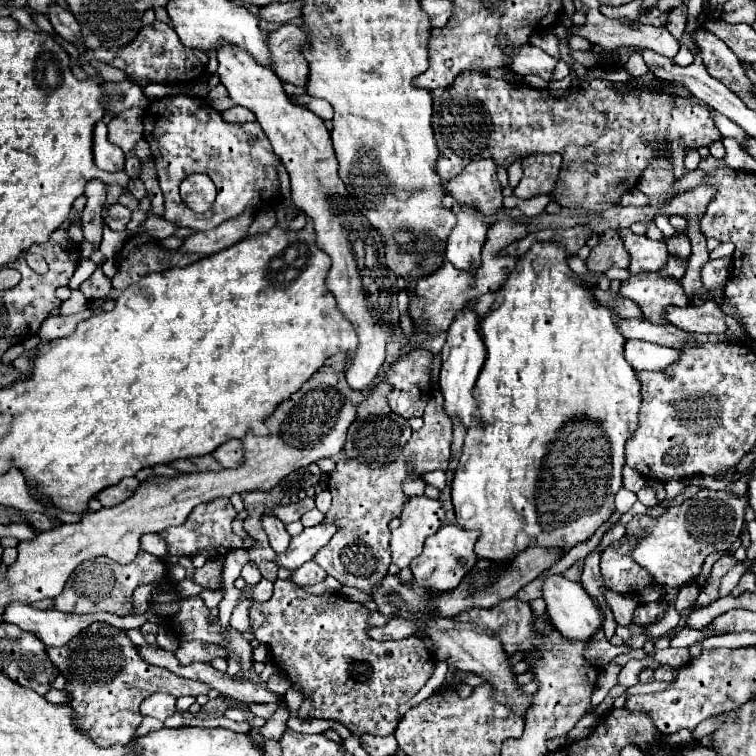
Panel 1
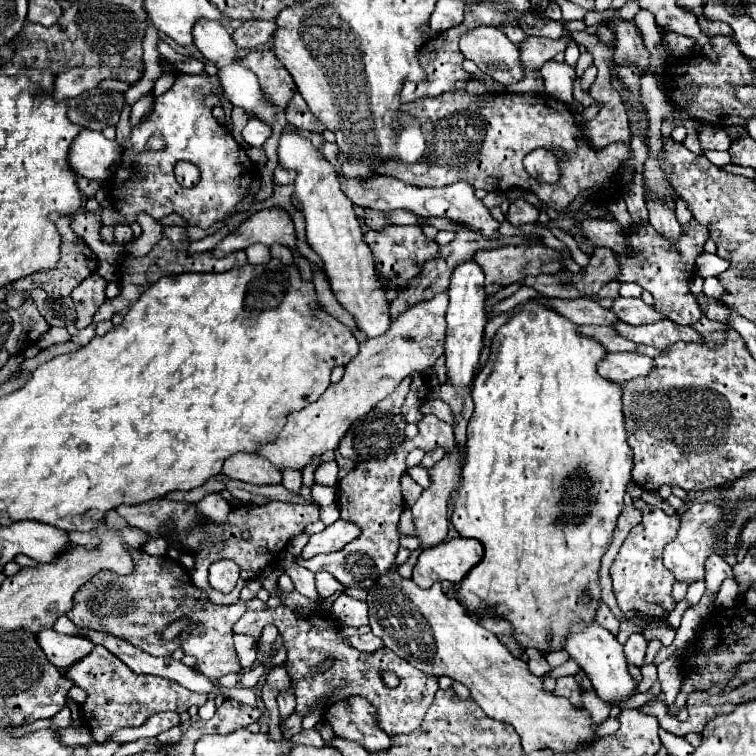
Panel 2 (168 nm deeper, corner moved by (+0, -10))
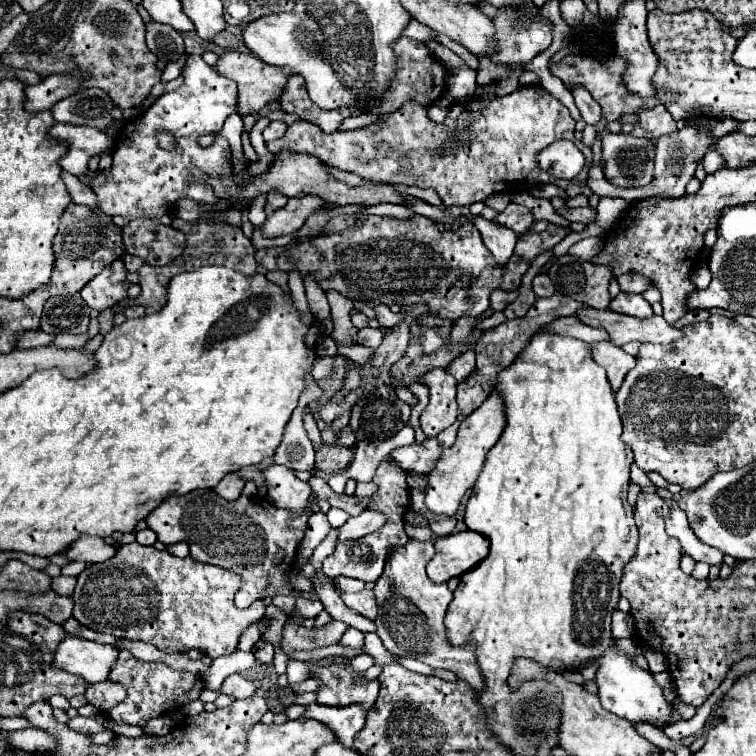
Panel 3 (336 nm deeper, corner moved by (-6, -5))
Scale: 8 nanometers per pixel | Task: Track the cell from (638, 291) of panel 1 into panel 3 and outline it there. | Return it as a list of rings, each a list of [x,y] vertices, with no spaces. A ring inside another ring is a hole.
[[[619,292],[619,296],[609,304],[609,308],[613,308],[613,312],[635,316],[635,318],[651,318],[653,316],[651,304],[641,294]]]

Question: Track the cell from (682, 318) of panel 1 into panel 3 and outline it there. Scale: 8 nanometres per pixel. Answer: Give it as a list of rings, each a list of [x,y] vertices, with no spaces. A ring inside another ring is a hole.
[[[585,308],[585,310],[579,310],[577,318],[583,324],[607,328],[607,332],[611,336],[611,342],[617,344],[617,346],[623,346],[631,340],[669,344],[673,340],[683,338],[683,330],[667,324],[663,316],[651,316],[651,318],[639,320],[639,318],[633,318],[633,316],[617,314],[609,308],[607,310]]]

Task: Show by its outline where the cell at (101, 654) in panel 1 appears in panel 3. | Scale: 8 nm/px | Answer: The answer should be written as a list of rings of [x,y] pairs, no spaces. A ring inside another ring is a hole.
[[[119,650],[119,658],[115,660],[115,666],[111,668],[111,674],[107,680],[121,684],[127,690],[125,700],[105,712],[107,718],[115,722],[123,722],[123,724],[141,726],[141,728],[153,718],[159,718],[193,700],[199,700],[205,688],[201,676],[189,674],[189,672],[177,672],[161,662],[141,662],[129,650]]]

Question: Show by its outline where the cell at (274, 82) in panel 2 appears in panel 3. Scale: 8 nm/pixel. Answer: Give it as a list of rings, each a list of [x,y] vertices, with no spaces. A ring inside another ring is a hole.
[[[225,52],[219,62],[217,62],[217,72],[231,78],[233,82],[237,82],[239,86],[239,98],[237,104],[241,108],[241,116],[247,116],[253,110],[261,110],[263,106],[267,106],[269,102],[279,102],[287,82],[289,82],[289,74],[281,68],[281,66],[271,66],[267,62],[261,62],[257,56],[253,56],[251,52]]]

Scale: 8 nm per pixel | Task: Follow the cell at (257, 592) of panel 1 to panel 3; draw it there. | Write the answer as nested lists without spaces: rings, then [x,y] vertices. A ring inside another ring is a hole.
[[[131,542],[123,544],[111,560],[91,564],[77,576],[73,616],[91,630],[149,642],[167,654],[199,648],[215,660],[235,652],[243,628],[265,616],[263,600],[245,610],[233,604],[239,586],[241,578],[233,570]]]

